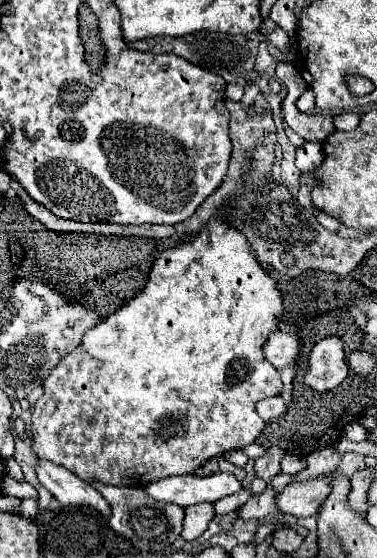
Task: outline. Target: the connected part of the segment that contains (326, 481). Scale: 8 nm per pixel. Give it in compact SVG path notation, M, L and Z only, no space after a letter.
M333 477L289 483L275 497L279 511L283 511L287 515L295 515L295 517L317 515L319 507L331 493L331 481L333 481Z

